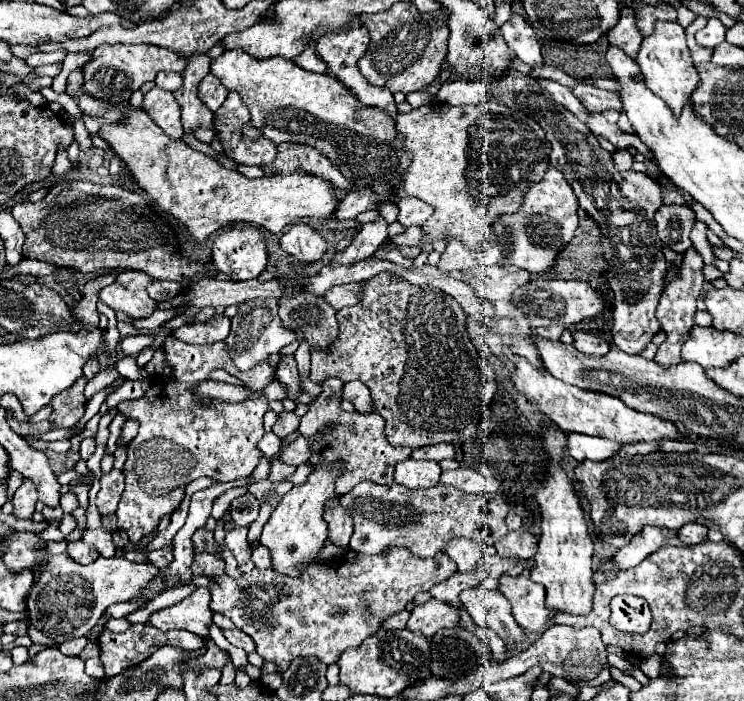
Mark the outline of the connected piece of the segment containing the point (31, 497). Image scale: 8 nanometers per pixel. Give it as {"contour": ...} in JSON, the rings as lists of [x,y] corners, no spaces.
{"contour":[[[29,479],[23,481],[23,485],[15,491],[13,499],[13,515],[17,519],[33,519],[35,513],[35,503],[37,503],[37,489],[33,487],[33,483]]]}

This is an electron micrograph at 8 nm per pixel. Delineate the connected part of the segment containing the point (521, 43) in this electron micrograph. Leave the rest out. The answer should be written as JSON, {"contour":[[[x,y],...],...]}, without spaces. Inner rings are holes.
{"contour":[[[513,15],[507,23],[503,23],[501,33],[503,33],[507,45],[517,53],[517,57],[525,65],[529,65],[531,69],[545,65],[543,53],[541,53],[541,43],[535,35],[535,29],[521,15]]]}

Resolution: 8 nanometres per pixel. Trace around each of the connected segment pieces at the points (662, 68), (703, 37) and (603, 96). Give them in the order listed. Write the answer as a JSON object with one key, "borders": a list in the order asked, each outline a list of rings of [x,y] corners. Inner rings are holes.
{"borders":[[[[657,21],[653,35],[645,37],[641,43],[641,51],[637,55],[637,65],[645,77],[645,85],[667,103],[673,117],[677,119],[687,105],[691,93],[699,87],[699,73],[691,61],[691,53],[685,43],[685,29],[675,23],[661,23]]],[[[711,17],[707,21],[705,29],[701,29],[701,31],[695,33],[695,39],[703,47],[717,47],[717,45],[721,45],[725,41],[725,33],[727,33],[727,27],[719,19]]],[[[575,85],[573,87],[573,95],[589,109],[589,111],[595,111],[595,113],[603,113],[607,109],[615,109],[615,111],[623,111],[623,105],[621,105],[621,97],[617,93],[611,93],[611,91],[603,91],[603,89],[597,89],[593,85]]]]}

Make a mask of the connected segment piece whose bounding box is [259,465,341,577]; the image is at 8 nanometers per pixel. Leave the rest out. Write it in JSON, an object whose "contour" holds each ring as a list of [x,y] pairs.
{"contour":[[[315,465],[315,471],[311,471],[307,483],[293,487],[289,493],[285,493],[277,509],[271,513],[259,541],[263,547],[269,549],[275,571],[285,573],[289,577],[299,577],[301,567],[317,561],[329,537],[327,521],[323,519],[323,513],[325,513],[325,501],[329,497],[335,497],[333,481],[337,475],[341,475],[341,465],[331,465],[331,467]]]}

